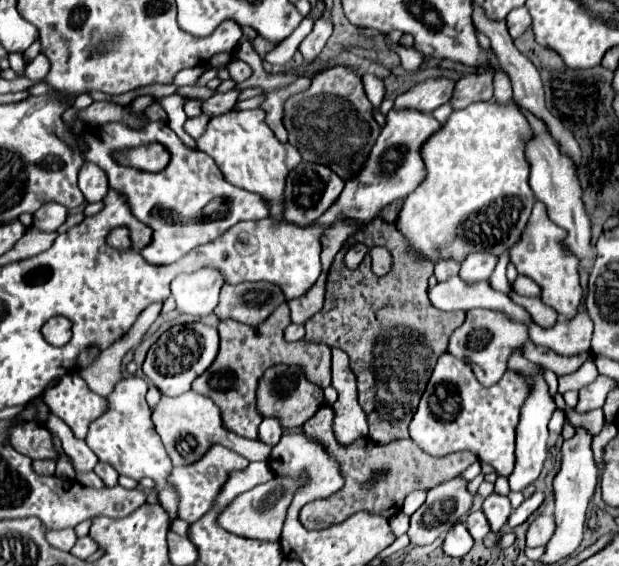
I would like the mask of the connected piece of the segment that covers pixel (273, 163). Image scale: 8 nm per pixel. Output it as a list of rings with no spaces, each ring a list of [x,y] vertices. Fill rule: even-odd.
[[[262,108],[256,110],[230,110],[220,114],[218,118],[210,118],[204,136],[196,140],[196,146],[202,152],[208,152],[220,166],[224,178],[244,190],[256,192],[270,200],[272,218],[282,218],[282,192],[284,180],[288,172],[302,162],[300,152],[288,144],[276,140],[272,128],[266,124],[266,112]]]

